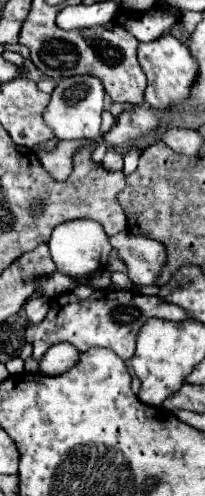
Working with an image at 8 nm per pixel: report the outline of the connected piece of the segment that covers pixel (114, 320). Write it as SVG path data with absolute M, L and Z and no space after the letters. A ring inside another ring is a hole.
M122 290L120 296L110 296L110 298L88 298L80 300L76 298L74 292L60 294L58 300L52 298L52 306L46 314L46 318L40 324L28 326L24 330L26 342L32 344L32 358L42 360L44 352L58 342L70 342L78 350L90 350L94 346L98 348L110 348L114 350L122 360L130 360L134 356L134 346L136 346L136 334L138 328L148 320L148 318L166 318L172 322L182 322L188 318L186 310L164 302L160 296L146 296L130 290Z

